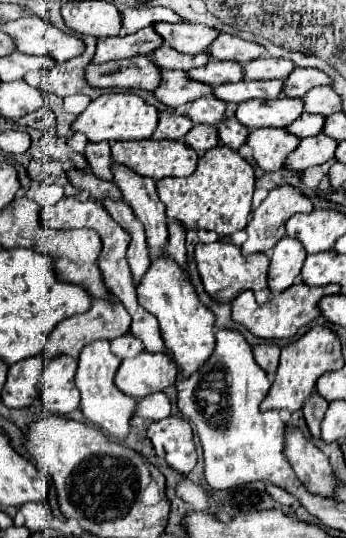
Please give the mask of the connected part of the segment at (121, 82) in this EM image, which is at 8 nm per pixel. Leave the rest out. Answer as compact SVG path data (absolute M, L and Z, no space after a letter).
M147 55L107 61L103 65L87 65L85 79L93 89L145 89L153 91L159 85L161 71Z

